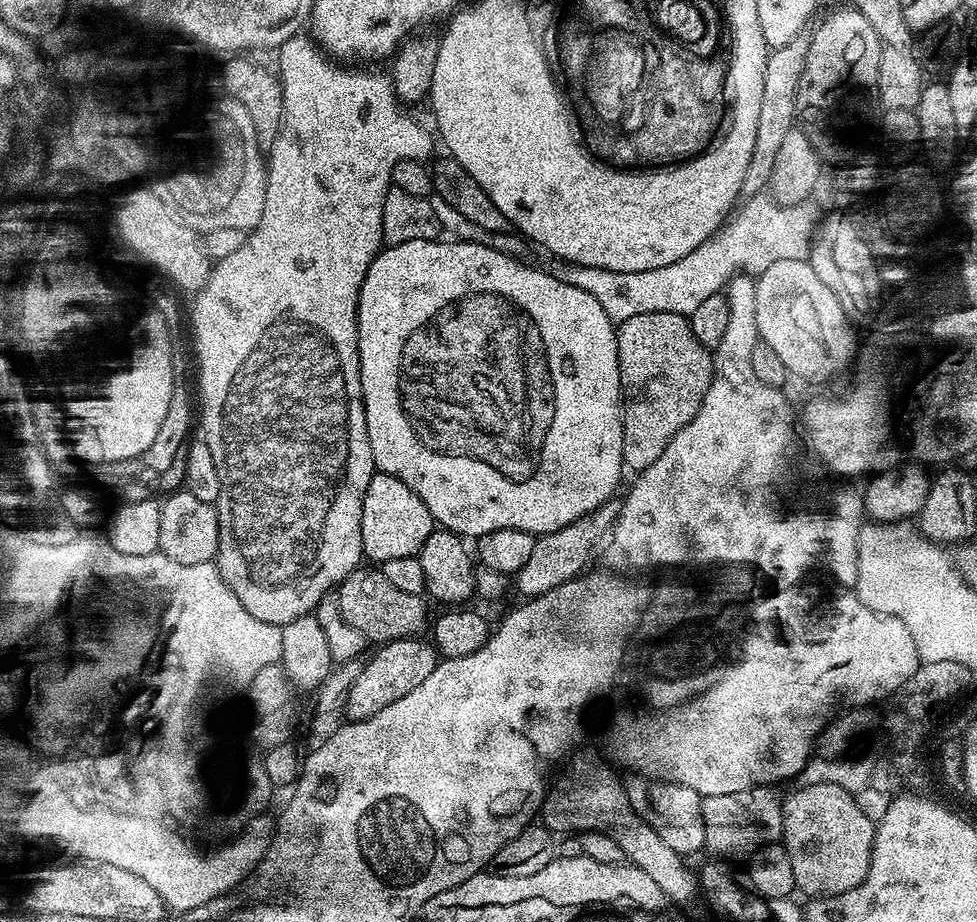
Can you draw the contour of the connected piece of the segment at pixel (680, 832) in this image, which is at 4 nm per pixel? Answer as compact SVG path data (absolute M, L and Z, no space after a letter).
M628 774L623 777L624 789L634 810L669 844L678 855L687 857L688 852L696 852L705 847L704 801L690 786L682 786L665 780L652 780L649 776Z

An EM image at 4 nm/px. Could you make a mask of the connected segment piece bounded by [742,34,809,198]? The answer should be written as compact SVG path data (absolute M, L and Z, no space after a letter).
M801 34L795 36L786 46L771 49L768 53L768 65L766 66L766 86L762 90L762 106L758 113L758 131L754 137L754 154L750 154L750 166L746 166L746 178L742 189L745 197L759 196L769 187L774 170L774 161L778 158L778 149L786 139L786 134L797 123L796 99L798 98L798 82L804 69L804 56L808 52L807 35Z

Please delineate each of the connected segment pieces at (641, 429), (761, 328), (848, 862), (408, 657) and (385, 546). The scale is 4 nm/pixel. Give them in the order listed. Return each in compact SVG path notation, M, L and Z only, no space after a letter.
M655 312L654 314L634 314L634 318L626 318L619 321L616 330L616 341L618 342L618 366L620 367L620 382L622 385L622 415L624 418L624 437L622 438L622 450L624 451L624 462L629 469L633 468L633 473L639 474L643 472L646 466L654 466L654 462L658 462L662 452L666 450L666 446L670 442L674 434L678 434L678 430L682 430L694 418L694 414L698 414L702 398L706 394L706 390L712 381L712 361L713 353L706 346L702 346L702 342L698 342L698 338L694 338L694 330L690 326L688 317L682 314L670 314L669 312Z
M807 260L774 262L774 266L766 266L766 270L758 273L755 282L758 334L786 362L795 379L797 376L820 384L853 363L857 355L857 329L842 310L842 302L834 298L834 290L814 274Z
M806 784L797 787L797 792L792 792L782 800L784 810L784 831L782 833L782 843L786 851L790 854L790 866L794 870L794 882L797 889L802 893L805 892L805 897L815 898L818 896L833 896L834 894L842 894L846 890L854 890L854 886L858 886L864 880L864 876L868 873L868 868L872 865L872 843L876 837L876 824L860 809L860 804L855 795L846 790L842 790L842 786L837 784Z
M424 638L391 640L375 649L376 653L365 662L364 669L361 667L357 671L348 691L346 709L349 721L365 720L378 714L378 710L386 710L390 702L398 702L398 698L410 694L410 690L415 690L429 674L434 674L438 653L427 639L420 639Z
M382 471L372 475L362 502L362 546L369 561L419 556L432 531L434 521L430 510L426 510L426 502L422 502L422 498L418 498L418 494L414 494L406 482Z

